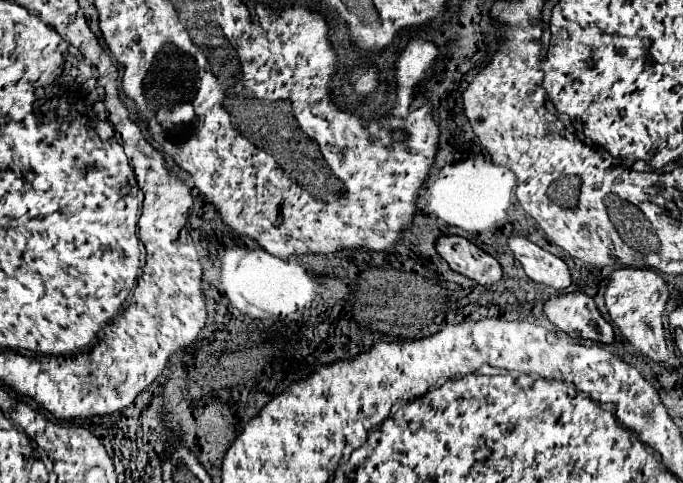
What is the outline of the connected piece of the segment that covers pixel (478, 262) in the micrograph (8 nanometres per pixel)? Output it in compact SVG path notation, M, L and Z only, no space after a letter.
M442 234L438 236L434 248L436 248L436 254L442 260L446 260L454 272L464 274L482 286L490 286L498 282L502 276L502 270L496 258L492 258L490 254L486 254L466 238L460 238L454 234Z

